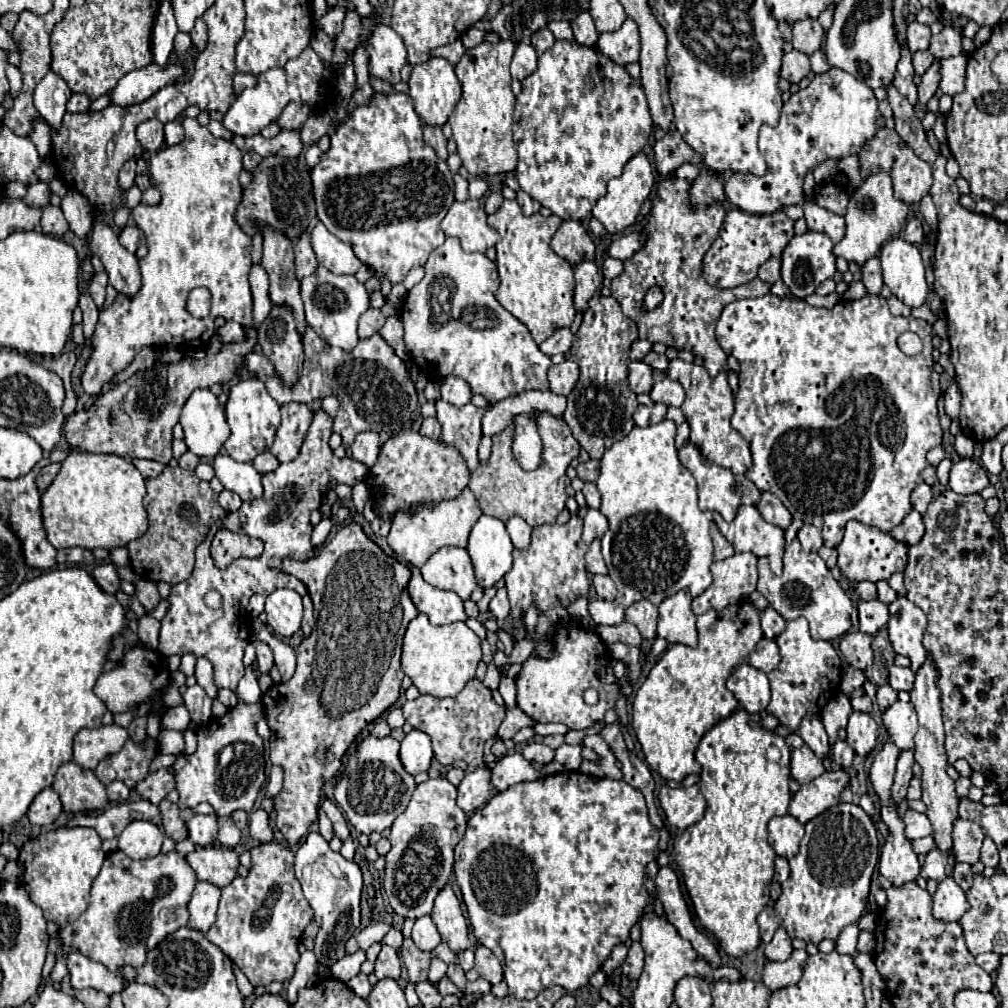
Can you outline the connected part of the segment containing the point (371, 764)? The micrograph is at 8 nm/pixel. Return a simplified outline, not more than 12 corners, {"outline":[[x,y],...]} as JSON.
{"outline":[[393,737],[361,741],[335,801],[359,833],[381,833],[415,785]]}

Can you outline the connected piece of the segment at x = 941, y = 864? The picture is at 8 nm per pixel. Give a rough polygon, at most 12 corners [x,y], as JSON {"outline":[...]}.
{"outline":[[953,851],[927,853],[921,865],[923,879],[943,881],[955,865]]}

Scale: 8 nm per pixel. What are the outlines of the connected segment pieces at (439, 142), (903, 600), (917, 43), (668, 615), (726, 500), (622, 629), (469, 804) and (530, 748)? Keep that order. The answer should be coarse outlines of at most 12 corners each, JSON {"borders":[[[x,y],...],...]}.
{"borders":[[[423,125],[425,143],[439,159],[447,159],[441,127]],[[897,597],[889,639],[917,671],[925,661],[925,613]],[[917,21],[907,25],[911,51],[927,49],[931,31]],[[687,591],[659,605],[657,635],[697,645],[693,597]],[[693,443],[679,461],[697,481],[699,509],[727,523],[737,507],[755,505],[759,489],[709,463]],[[627,621],[597,631],[607,643],[641,645],[641,633]],[[489,767],[457,785],[457,805],[469,815],[491,797]],[[539,741],[523,745],[521,755],[531,763],[553,761],[553,749]]]}

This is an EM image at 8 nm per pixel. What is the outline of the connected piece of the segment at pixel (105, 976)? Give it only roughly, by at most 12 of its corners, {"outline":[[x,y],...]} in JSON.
{"outline":[[67,953],[73,989],[119,993],[125,979],[85,955]]}

